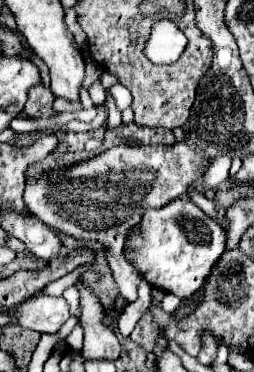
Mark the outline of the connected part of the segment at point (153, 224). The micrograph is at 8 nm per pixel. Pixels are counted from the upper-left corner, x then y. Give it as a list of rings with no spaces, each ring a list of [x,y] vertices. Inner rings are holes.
[[[175,199],[161,209],[143,213],[143,219],[135,227],[135,235],[131,237],[129,247],[131,253],[125,253],[127,261],[131,261],[153,287],[173,293],[179,299],[187,299],[199,289],[199,285],[203,285],[211,267],[223,255],[225,231],[193,201]]]

